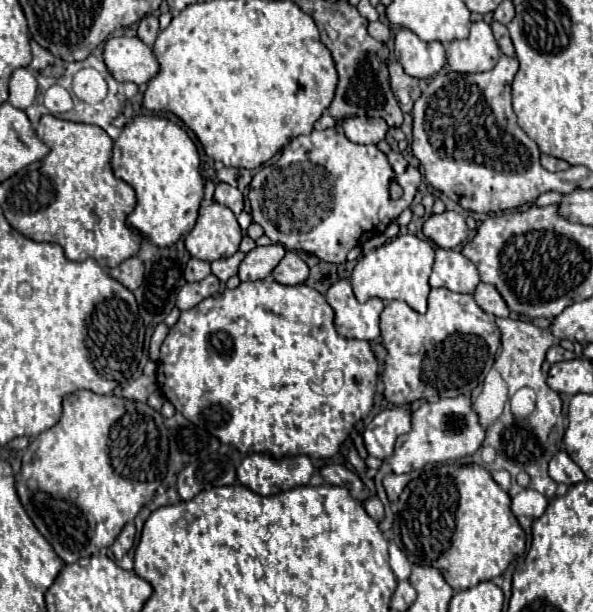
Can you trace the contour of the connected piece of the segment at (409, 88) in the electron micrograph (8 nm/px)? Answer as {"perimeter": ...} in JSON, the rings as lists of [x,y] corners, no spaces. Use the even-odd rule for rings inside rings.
{"perimeter":[[[388,60],[388,72],[390,72],[390,88],[402,108],[402,112],[412,112],[414,98],[420,96],[418,78],[410,78],[398,62]]]}

